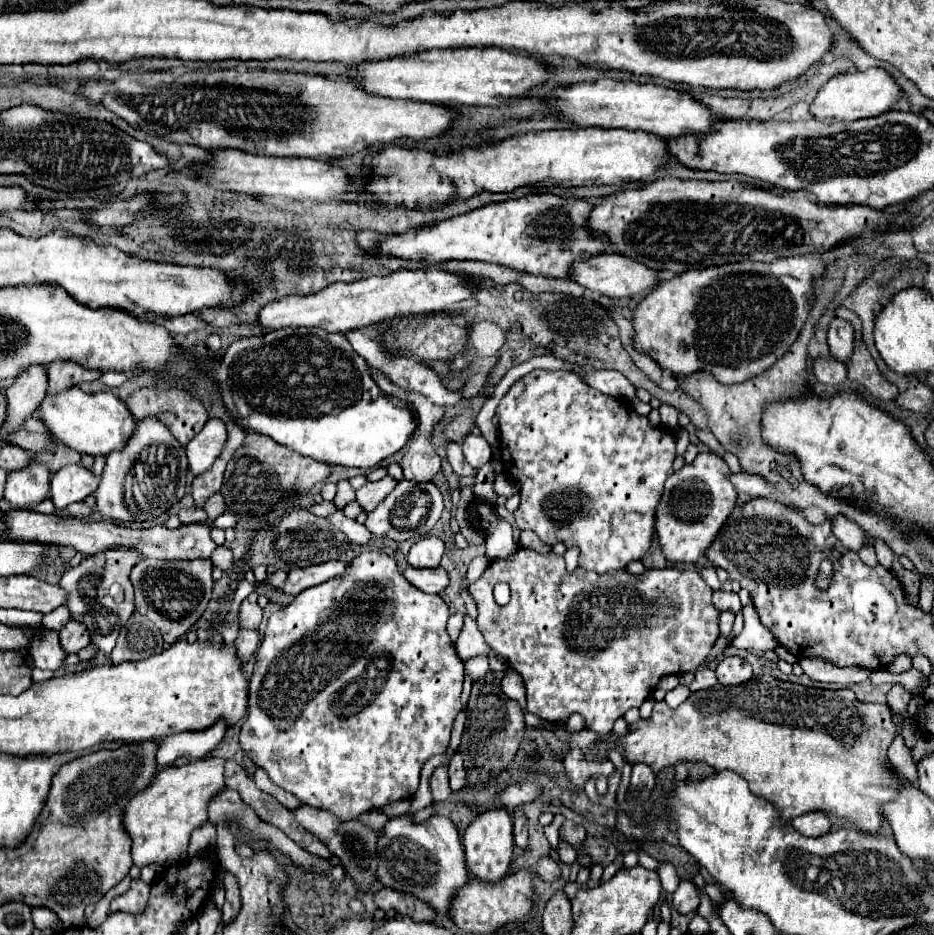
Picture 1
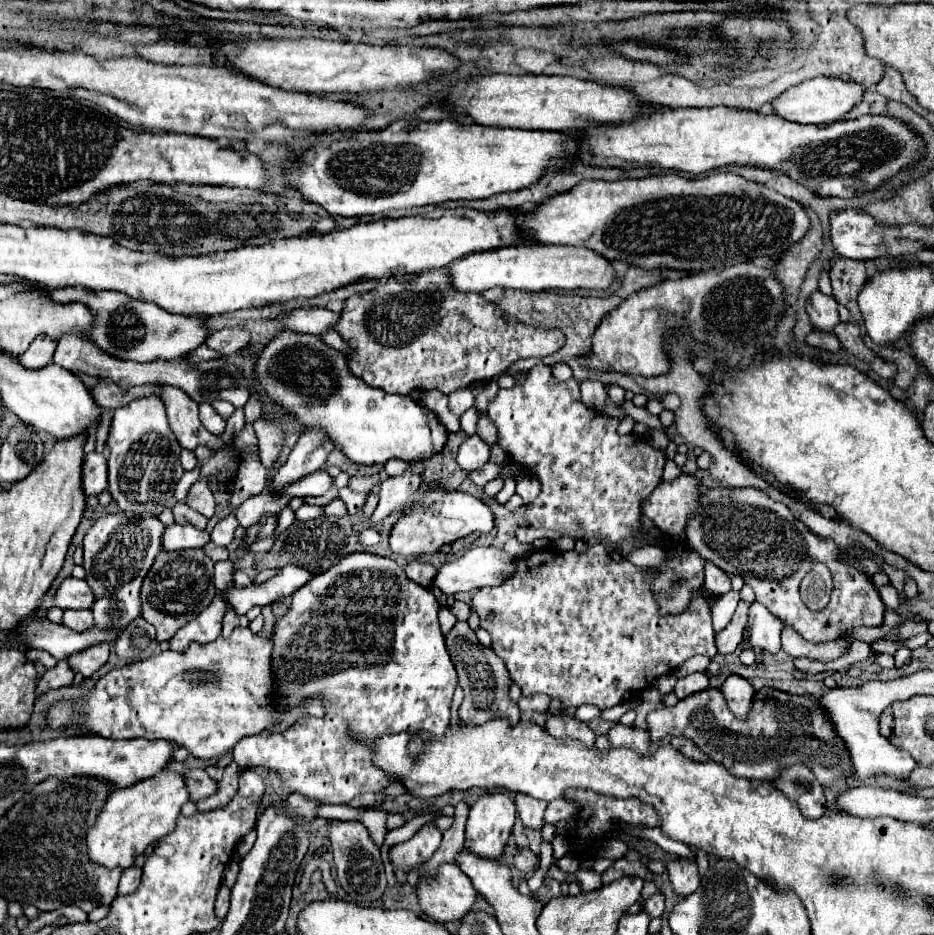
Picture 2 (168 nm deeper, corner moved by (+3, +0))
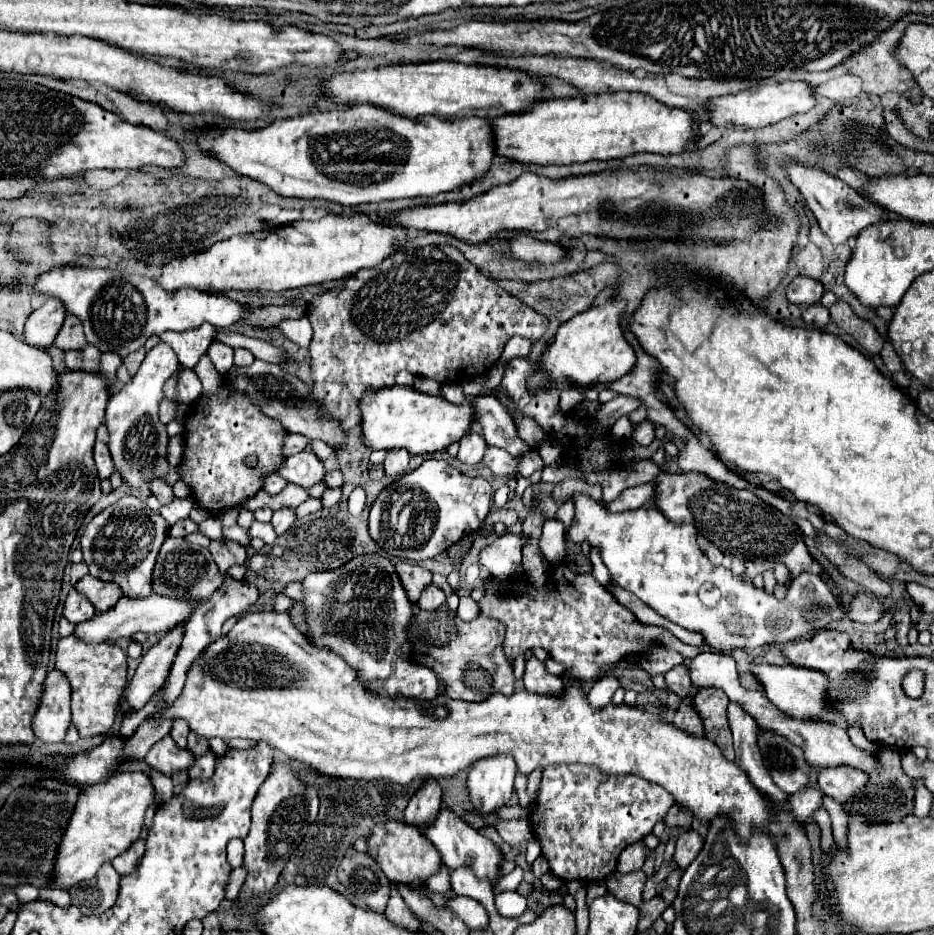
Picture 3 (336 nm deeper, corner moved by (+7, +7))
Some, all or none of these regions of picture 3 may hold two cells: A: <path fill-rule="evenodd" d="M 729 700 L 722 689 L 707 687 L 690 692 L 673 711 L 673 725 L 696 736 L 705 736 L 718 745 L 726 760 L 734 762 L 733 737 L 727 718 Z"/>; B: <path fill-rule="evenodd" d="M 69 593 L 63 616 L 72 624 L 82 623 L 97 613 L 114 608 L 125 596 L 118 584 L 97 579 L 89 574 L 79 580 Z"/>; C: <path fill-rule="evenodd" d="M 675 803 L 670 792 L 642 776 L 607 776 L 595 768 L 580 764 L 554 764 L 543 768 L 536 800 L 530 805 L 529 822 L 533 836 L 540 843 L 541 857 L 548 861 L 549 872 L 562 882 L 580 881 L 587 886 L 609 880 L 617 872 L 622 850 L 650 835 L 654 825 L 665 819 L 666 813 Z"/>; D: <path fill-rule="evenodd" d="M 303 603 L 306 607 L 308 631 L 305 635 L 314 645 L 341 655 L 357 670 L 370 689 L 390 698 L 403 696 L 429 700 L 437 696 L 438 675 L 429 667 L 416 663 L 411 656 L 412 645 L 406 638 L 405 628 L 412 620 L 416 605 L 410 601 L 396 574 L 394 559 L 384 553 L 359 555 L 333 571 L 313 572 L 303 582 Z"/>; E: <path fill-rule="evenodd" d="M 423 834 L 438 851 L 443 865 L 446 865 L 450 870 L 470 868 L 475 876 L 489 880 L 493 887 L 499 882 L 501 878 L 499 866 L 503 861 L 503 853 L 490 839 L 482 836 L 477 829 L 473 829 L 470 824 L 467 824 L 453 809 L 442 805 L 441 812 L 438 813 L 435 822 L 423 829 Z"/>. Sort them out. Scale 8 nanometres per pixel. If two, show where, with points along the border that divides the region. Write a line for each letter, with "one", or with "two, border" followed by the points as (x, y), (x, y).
A: two, border (694, 691), (692, 702), (703, 724), (705, 735)
B: two, border (74, 588), (86, 597), (96, 613)
C: one
D: one
E: one

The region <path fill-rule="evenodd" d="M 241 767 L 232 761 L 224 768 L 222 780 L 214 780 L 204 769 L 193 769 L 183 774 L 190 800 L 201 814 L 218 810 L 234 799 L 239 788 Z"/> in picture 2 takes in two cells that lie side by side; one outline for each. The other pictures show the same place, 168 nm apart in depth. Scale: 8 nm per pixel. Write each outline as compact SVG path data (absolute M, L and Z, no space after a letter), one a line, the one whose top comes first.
M232 761L231 764L228 764L224 768L222 780L217 781L219 791L215 796L197 802L198 811L205 814L230 804L234 796L236 796L236 792L238 792L241 771L241 767L236 762Z
M193 769L183 774L186 779L187 792L192 802L200 802L205 798L215 796L219 791L216 780L211 778L204 769Z

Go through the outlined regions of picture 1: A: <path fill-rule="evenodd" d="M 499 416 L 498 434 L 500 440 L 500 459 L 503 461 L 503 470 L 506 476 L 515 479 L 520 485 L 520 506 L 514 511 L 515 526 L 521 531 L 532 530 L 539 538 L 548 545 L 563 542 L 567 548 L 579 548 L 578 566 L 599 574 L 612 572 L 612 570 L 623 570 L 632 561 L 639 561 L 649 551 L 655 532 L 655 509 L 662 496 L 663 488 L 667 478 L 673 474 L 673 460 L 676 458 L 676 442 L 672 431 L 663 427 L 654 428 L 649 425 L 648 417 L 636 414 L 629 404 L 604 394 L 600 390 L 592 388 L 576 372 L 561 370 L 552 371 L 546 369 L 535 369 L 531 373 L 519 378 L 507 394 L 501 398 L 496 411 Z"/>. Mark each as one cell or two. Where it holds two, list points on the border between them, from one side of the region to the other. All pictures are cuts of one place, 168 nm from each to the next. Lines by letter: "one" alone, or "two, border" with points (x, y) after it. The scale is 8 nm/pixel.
A: one

